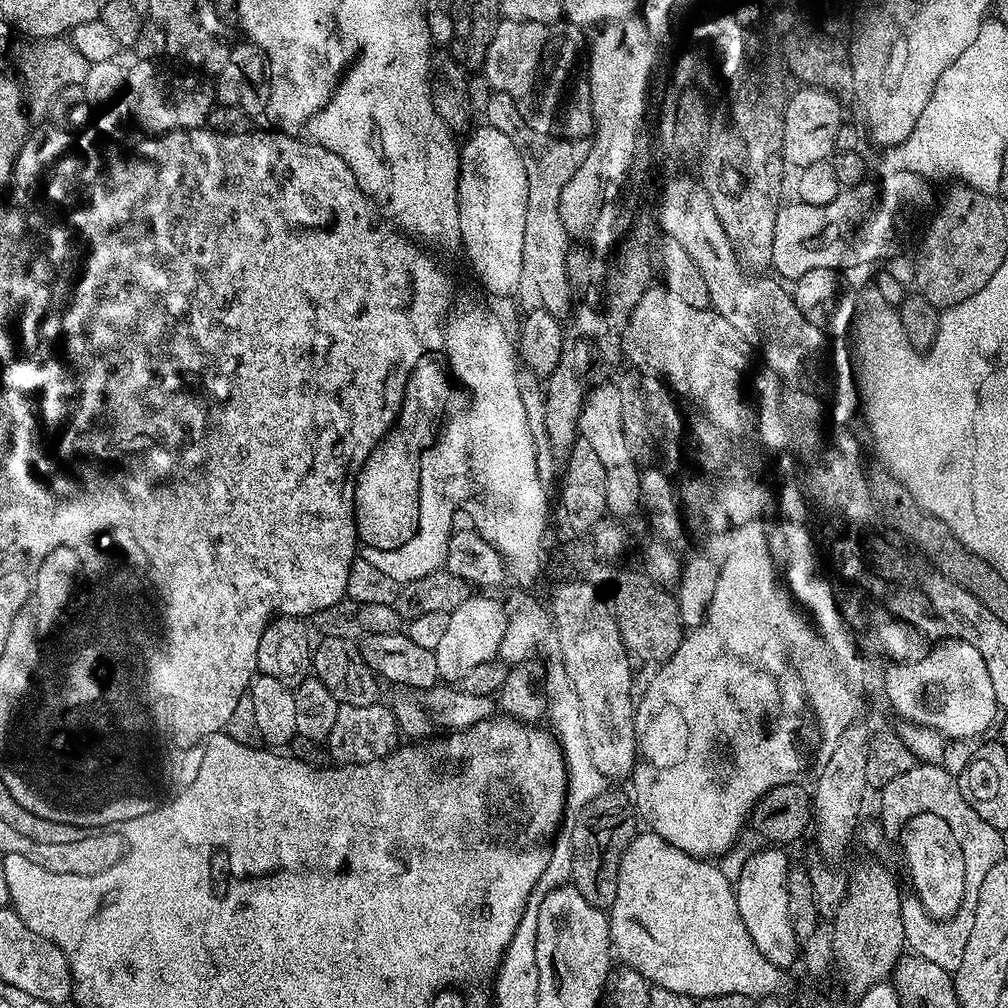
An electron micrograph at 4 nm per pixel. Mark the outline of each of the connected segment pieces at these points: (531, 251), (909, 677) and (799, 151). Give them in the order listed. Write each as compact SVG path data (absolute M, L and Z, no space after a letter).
M492 92L489 97L487 123L491 127L502 130L502 134L506 134L506 138L510 138L510 142L514 142L514 146L518 146L518 150L522 154L522 162L526 166L528 205L526 206L526 238L522 238L522 266L524 267L525 281L529 285L532 283L532 288L536 291L537 298L540 299L537 300L539 307L545 308L546 311L558 318L567 317L570 312L568 303L572 300L574 285L570 282L566 266L566 258L570 251L570 245L568 245L570 237L560 213L560 199L563 187L570 182L570 178L574 174L578 155L576 156L575 150L572 149L575 148L573 141L554 136L540 136L534 130L530 130L530 126L522 118L518 106L514 106L514 102L505 92Z
M949 638L941 648L929 647L926 658L913 664L887 665L884 672L884 696L888 704L901 717L901 721L909 724L919 724L922 728L933 728L941 736L952 740L968 740L971 736L980 736L988 727L998 720L998 705L994 686L990 683L990 673L986 670L986 662L982 662L982 654L970 646L970 642Z
M800 86L797 89L797 92L795 89L788 97L780 140L785 165L789 169L801 170L814 162L829 159L836 152L835 139L838 128L846 121L846 115L833 93L811 86Z

